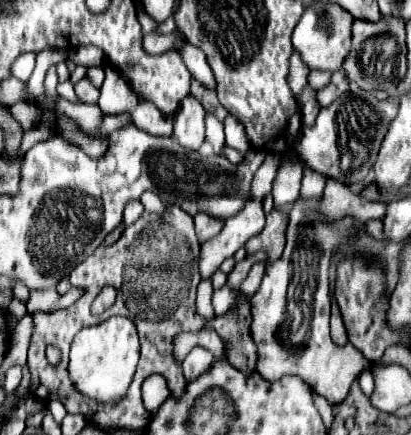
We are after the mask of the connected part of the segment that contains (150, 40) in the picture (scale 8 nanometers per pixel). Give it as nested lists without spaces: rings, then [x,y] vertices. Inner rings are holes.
[[[173,31],[171,35],[157,35],[157,33],[145,33],[143,35],[143,49],[149,55],[161,55],[169,49],[177,49],[183,45],[183,39],[179,31]]]

